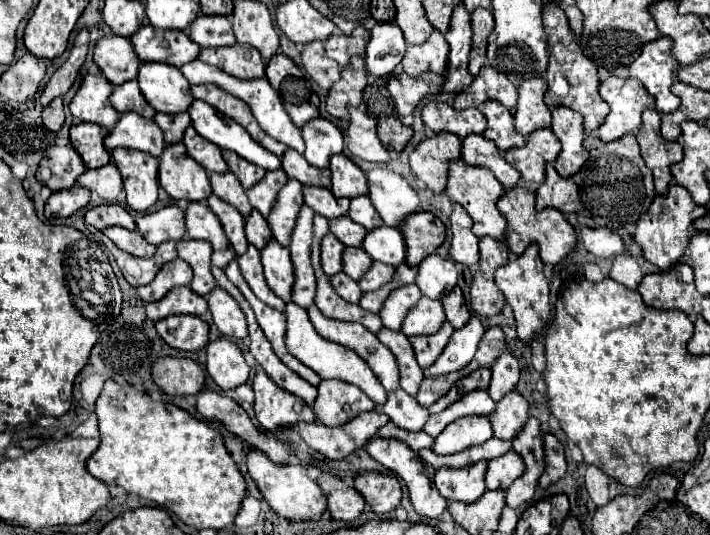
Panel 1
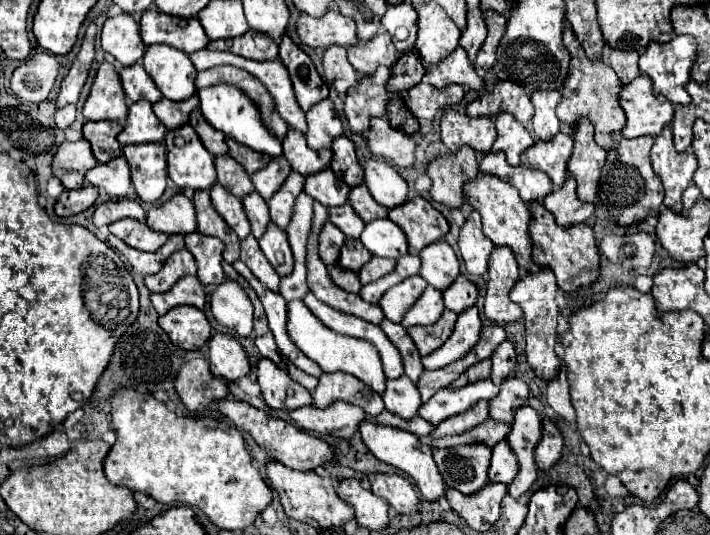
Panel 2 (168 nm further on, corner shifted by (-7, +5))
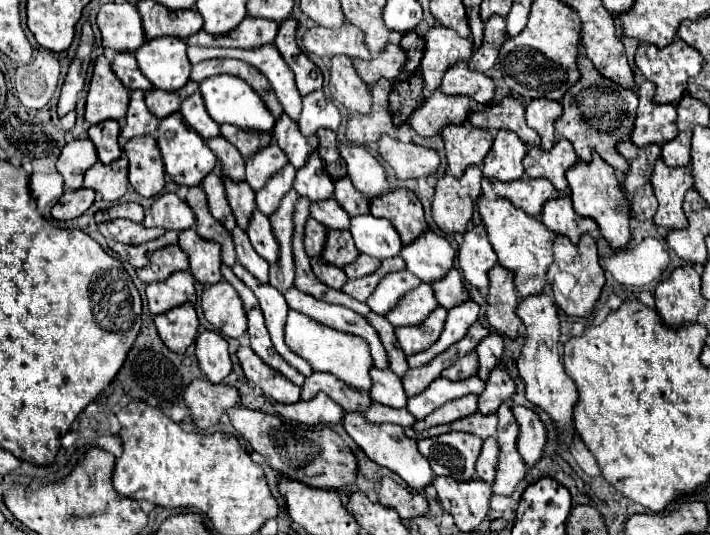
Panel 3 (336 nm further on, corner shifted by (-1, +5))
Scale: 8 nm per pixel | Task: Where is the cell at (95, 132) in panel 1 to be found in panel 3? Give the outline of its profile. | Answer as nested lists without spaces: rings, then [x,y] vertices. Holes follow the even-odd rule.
[[[117,120],[99,122],[99,124],[91,126],[87,130],[87,134],[89,134],[89,140],[97,148],[99,162],[109,164],[109,162],[113,162],[121,156],[121,148],[119,148],[119,142],[117,142],[117,138],[119,138],[119,122]]]

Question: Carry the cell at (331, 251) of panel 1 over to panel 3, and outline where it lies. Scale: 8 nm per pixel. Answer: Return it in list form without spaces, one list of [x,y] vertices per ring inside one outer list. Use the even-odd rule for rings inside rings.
[[[313,218],[307,220],[307,226],[305,226],[305,252],[311,258],[321,256],[321,252],[325,248],[325,236],[327,236],[327,232],[329,230],[321,222],[317,222]]]

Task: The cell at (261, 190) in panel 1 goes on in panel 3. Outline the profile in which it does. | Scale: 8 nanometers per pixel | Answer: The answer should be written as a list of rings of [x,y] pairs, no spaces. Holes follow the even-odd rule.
[[[271,142],[267,148],[247,158],[247,184],[255,192],[259,192],[267,184],[267,180],[275,176],[287,162],[289,160],[285,152],[275,142]]]

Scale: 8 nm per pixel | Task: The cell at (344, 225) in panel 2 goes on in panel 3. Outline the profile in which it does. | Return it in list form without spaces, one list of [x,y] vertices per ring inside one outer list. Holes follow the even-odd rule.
[[[335,198],[311,202],[311,216],[331,230],[349,230],[349,214],[337,204]]]

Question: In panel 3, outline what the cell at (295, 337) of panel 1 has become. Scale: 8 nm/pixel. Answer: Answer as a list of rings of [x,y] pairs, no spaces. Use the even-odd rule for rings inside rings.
[[[289,310],[287,316],[287,324],[285,324],[285,344],[299,354],[301,358],[305,358],[313,370],[317,372],[333,372],[339,380],[343,380],[345,384],[357,388],[357,390],[367,390],[373,386],[369,370],[373,368],[373,358],[369,352],[369,346],[365,340],[361,340],[359,336],[353,334],[343,334],[339,330],[333,330],[329,326],[323,326],[311,318],[307,318],[301,312]]]

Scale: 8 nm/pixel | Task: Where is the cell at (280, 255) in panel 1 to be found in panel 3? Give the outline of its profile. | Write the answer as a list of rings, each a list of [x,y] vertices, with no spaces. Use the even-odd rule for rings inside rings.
[[[255,210],[253,216],[251,216],[247,234],[249,234],[249,240],[251,240],[253,248],[257,250],[257,254],[259,254],[261,258],[265,258],[269,264],[275,264],[275,262],[277,262],[279,244],[277,244],[277,238],[273,236],[269,218],[263,216],[259,210]]]

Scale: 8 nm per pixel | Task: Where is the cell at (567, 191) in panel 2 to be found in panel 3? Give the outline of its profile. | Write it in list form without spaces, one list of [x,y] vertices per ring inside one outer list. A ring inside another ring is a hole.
[[[561,194],[559,198],[553,198],[549,202],[545,202],[543,206],[543,224],[555,232],[555,234],[563,234],[567,236],[573,244],[579,242],[579,236],[585,232],[591,232],[597,228],[597,222],[593,218],[587,216],[579,216],[573,210],[571,198],[567,194]]]

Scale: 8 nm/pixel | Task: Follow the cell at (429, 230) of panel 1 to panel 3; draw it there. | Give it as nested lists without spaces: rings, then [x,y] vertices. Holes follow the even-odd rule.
[[[391,190],[371,200],[371,214],[389,220],[407,246],[427,230],[423,206],[411,190]]]

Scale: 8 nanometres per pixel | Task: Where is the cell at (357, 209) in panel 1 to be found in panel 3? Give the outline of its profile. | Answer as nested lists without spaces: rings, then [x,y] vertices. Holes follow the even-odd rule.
[[[341,178],[335,180],[335,200],[341,204],[343,210],[347,210],[349,216],[361,216],[361,214],[369,214],[369,200],[365,196],[361,196],[349,178]]]

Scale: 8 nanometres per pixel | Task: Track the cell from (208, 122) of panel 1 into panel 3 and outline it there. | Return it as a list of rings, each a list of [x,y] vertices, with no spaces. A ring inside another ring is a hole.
[[[231,74],[211,76],[199,84],[199,90],[205,100],[205,108],[207,108],[209,116],[217,124],[233,124],[237,128],[249,128],[253,132],[269,132],[269,134],[273,132],[275,118],[269,114],[269,110],[261,102],[259,94],[253,92],[253,88],[249,88],[249,84],[239,80],[237,76],[231,76]]]

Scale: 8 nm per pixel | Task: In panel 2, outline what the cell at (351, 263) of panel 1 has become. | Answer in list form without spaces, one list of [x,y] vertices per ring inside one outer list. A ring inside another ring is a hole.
[[[347,238],[347,242],[341,248],[341,254],[339,254],[339,266],[359,272],[359,268],[363,264],[367,264],[369,260],[371,260],[371,252],[367,252],[367,248],[363,248],[363,244],[359,240]]]

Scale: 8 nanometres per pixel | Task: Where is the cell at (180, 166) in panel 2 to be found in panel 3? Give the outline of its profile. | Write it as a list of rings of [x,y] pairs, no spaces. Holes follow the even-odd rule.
[[[173,112],[171,116],[163,118],[159,124],[159,138],[157,138],[161,156],[163,156],[163,164],[165,164],[165,172],[167,176],[175,182],[175,184],[183,184],[183,186],[199,186],[201,180],[215,168],[217,158],[213,156],[213,152],[209,150],[207,142],[197,136],[197,132],[193,132],[193,128],[189,128],[189,124],[185,124],[185,120],[181,120],[179,112]],[[173,130],[175,138],[167,140],[165,132]]]

